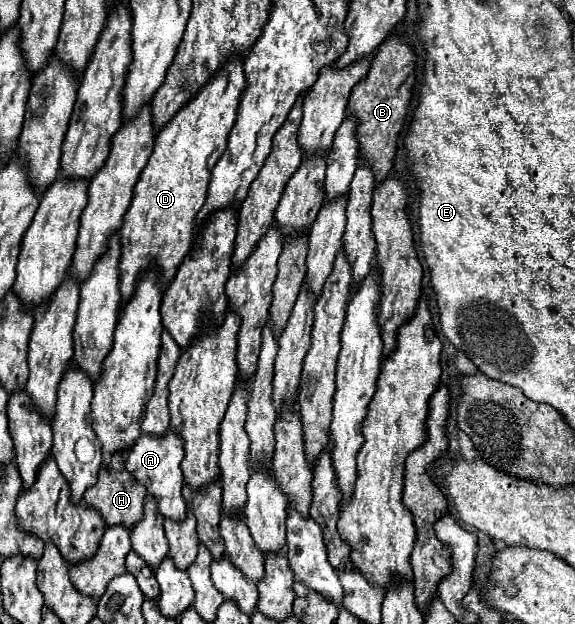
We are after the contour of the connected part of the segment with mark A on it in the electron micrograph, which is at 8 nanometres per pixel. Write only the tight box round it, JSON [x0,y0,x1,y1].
[126,429,188,521]

